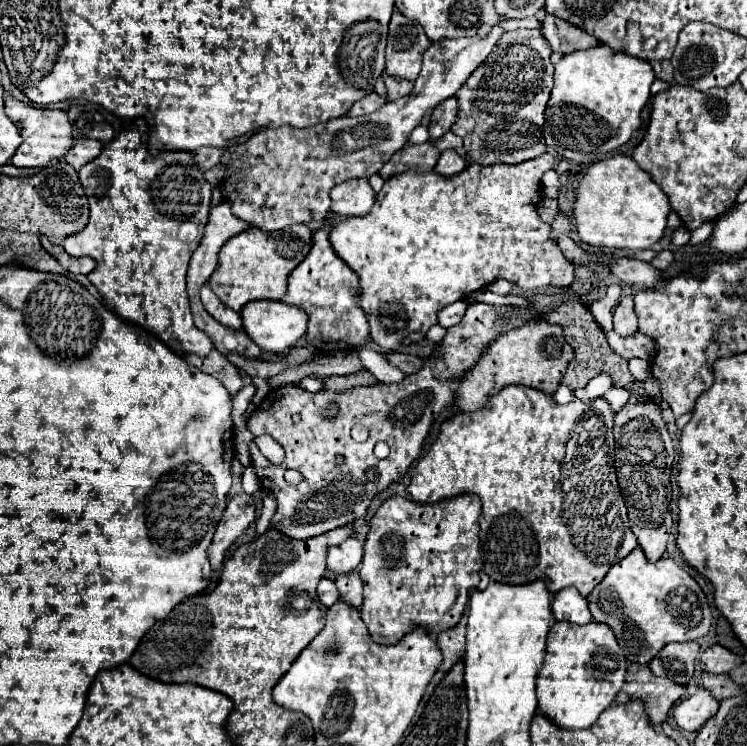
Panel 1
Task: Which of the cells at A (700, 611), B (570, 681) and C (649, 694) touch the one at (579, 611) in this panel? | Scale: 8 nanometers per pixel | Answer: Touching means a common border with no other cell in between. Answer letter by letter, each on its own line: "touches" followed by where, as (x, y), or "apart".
A: touches (589, 609)
B: touches (572, 623)
C: apart

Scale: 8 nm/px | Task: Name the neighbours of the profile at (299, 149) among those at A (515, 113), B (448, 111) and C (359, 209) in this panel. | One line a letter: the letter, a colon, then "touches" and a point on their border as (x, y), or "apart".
A: touches (479, 64)
B: touches (441, 102)
C: touches (340, 183)

